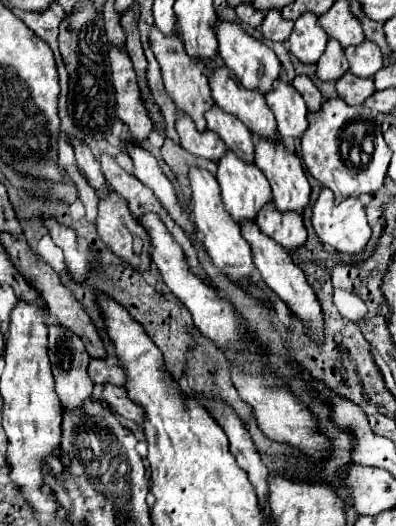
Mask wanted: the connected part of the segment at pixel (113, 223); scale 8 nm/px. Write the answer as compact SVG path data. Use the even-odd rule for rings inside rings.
M108 190L108 194L104 198L100 198L96 226L98 226L98 234L100 234L102 242L106 242L116 256L124 258L130 266L136 266L136 270L140 270L140 272L144 272L150 266L148 232L136 222L136 218L132 218L132 214L128 210L128 202L120 194L116 194L114 190Z

